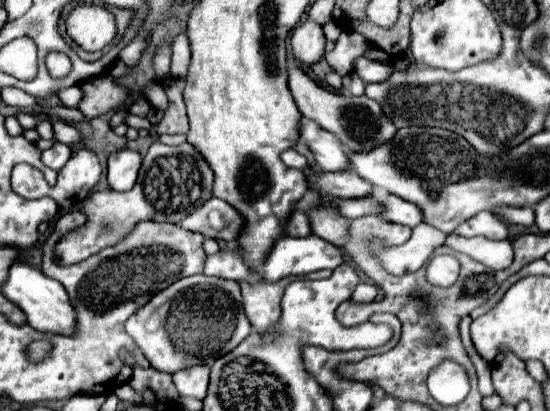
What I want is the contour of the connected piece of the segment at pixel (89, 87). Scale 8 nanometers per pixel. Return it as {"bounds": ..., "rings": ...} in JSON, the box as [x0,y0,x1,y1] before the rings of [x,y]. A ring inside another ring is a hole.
{"bounds":[79,74,123,118],"rings":[[[111,74],[93,78],[81,84],[81,90],[85,92],[79,110],[87,118],[97,118],[109,110],[117,110],[123,104],[123,86],[115,86],[115,80]]]}

